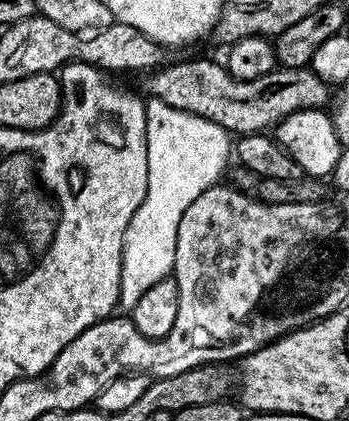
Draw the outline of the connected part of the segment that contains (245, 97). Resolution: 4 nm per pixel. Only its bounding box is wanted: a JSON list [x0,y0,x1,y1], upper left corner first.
[148,60,330,134]

